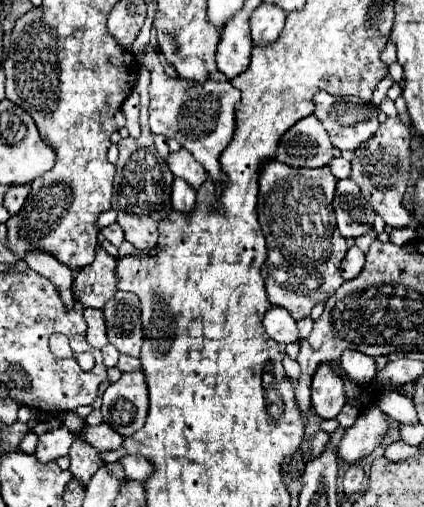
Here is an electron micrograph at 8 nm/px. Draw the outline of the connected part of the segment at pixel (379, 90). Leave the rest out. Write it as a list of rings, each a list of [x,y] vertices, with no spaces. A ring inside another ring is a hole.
[[[383,78],[379,84],[377,84],[377,88],[375,88],[375,92],[373,92],[373,98],[371,98],[371,104],[375,104],[375,106],[379,106],[381,104],[381,100],[387,96],[387,90],[393,86],[393,78]]]

